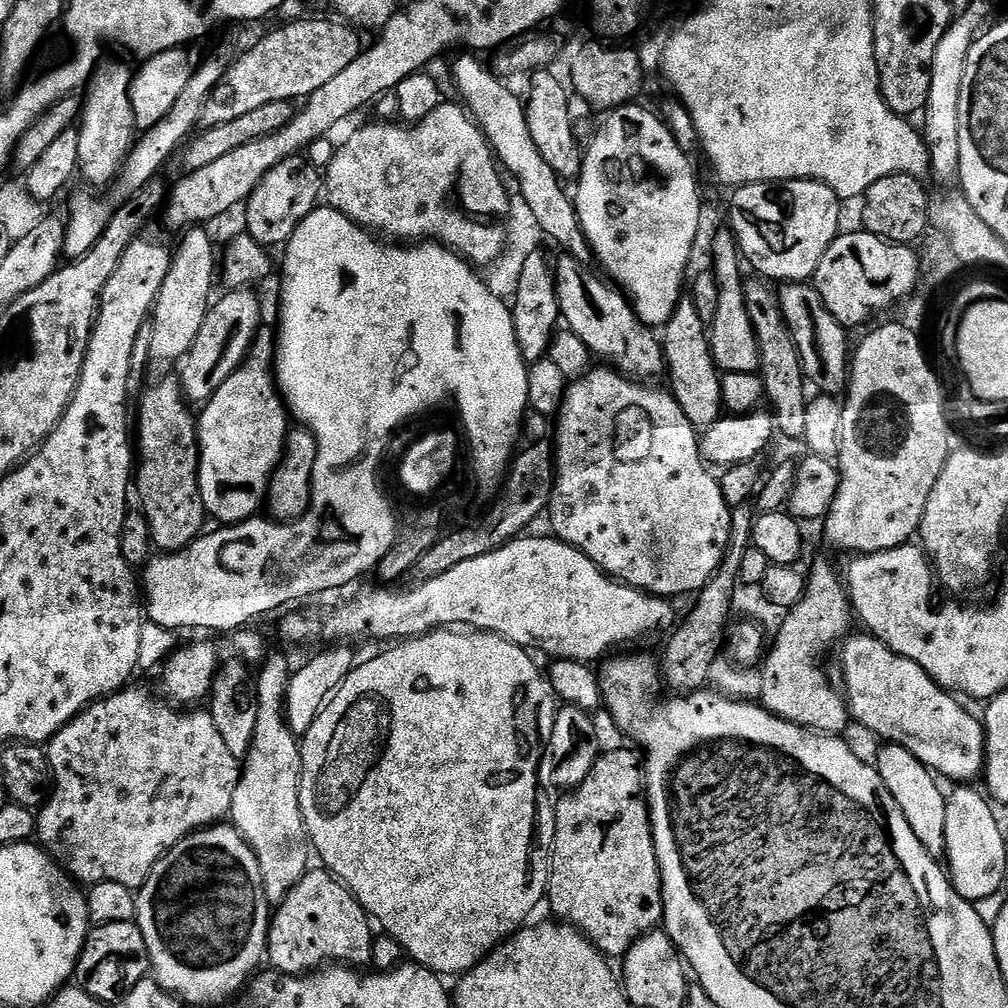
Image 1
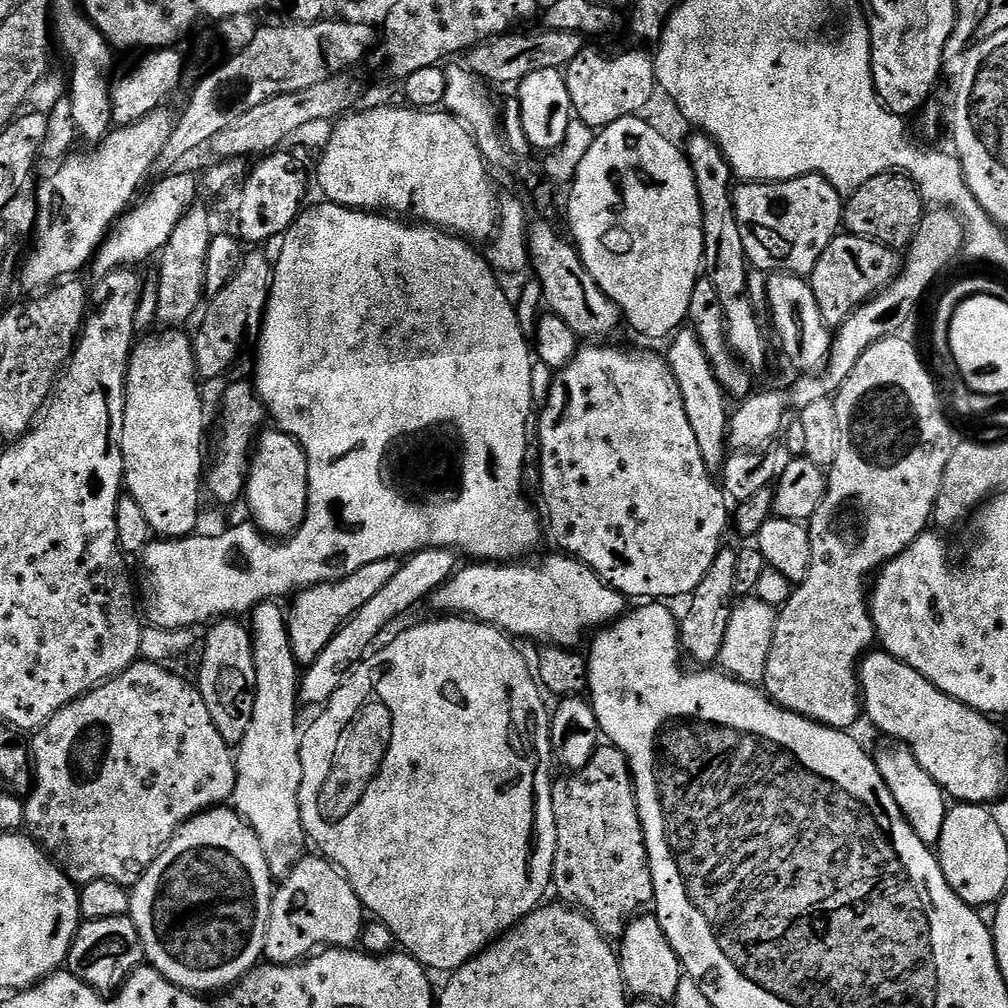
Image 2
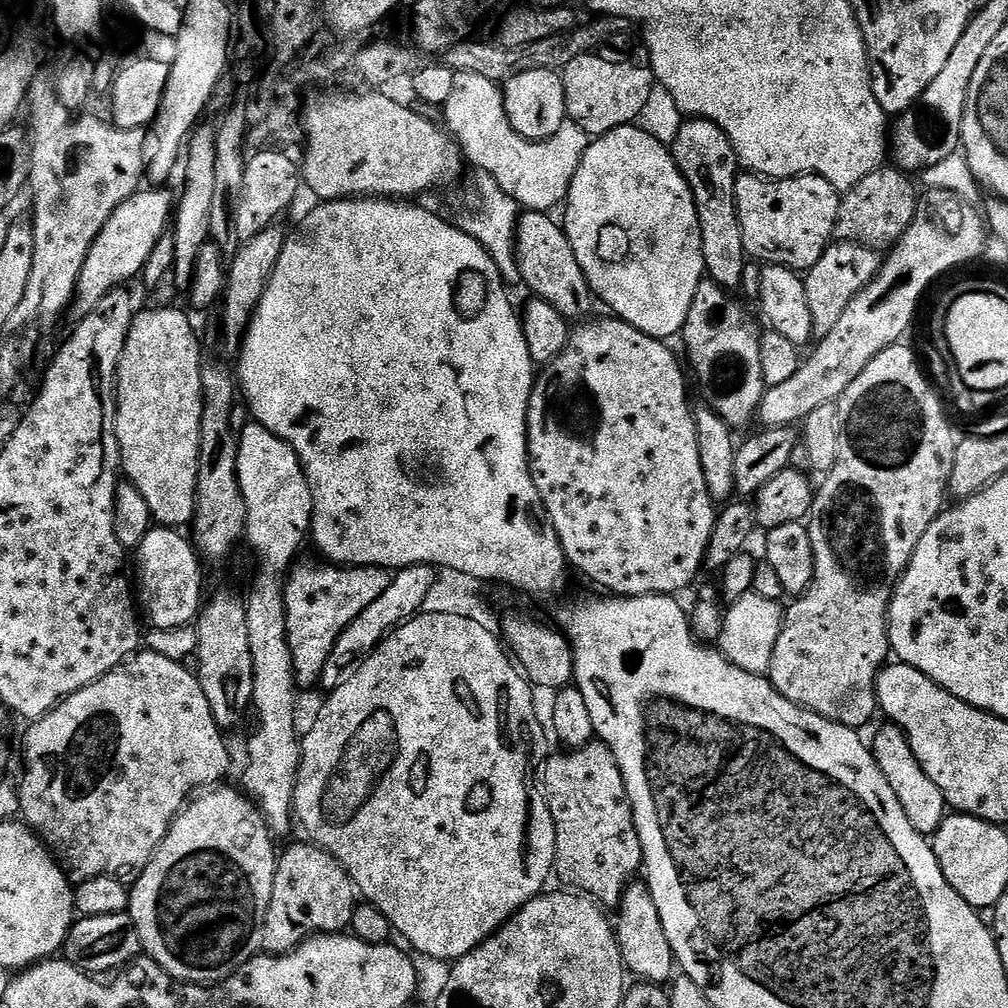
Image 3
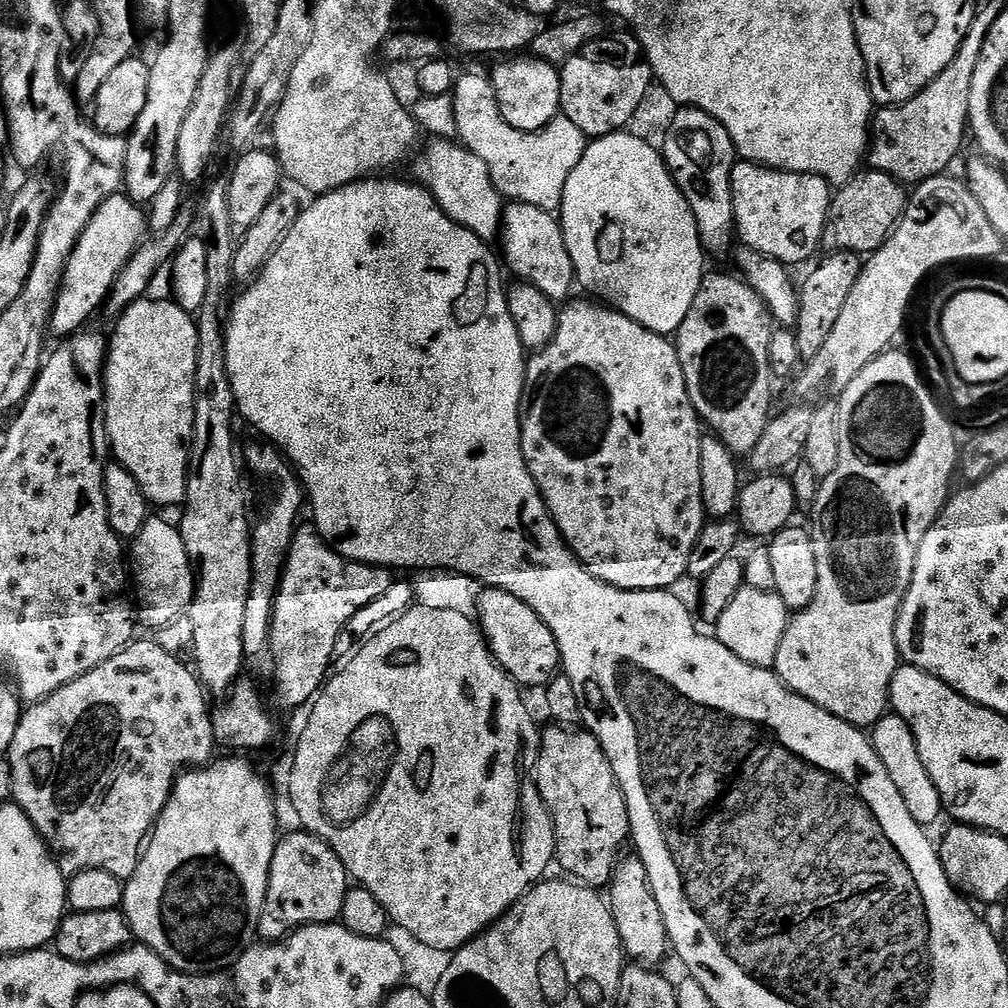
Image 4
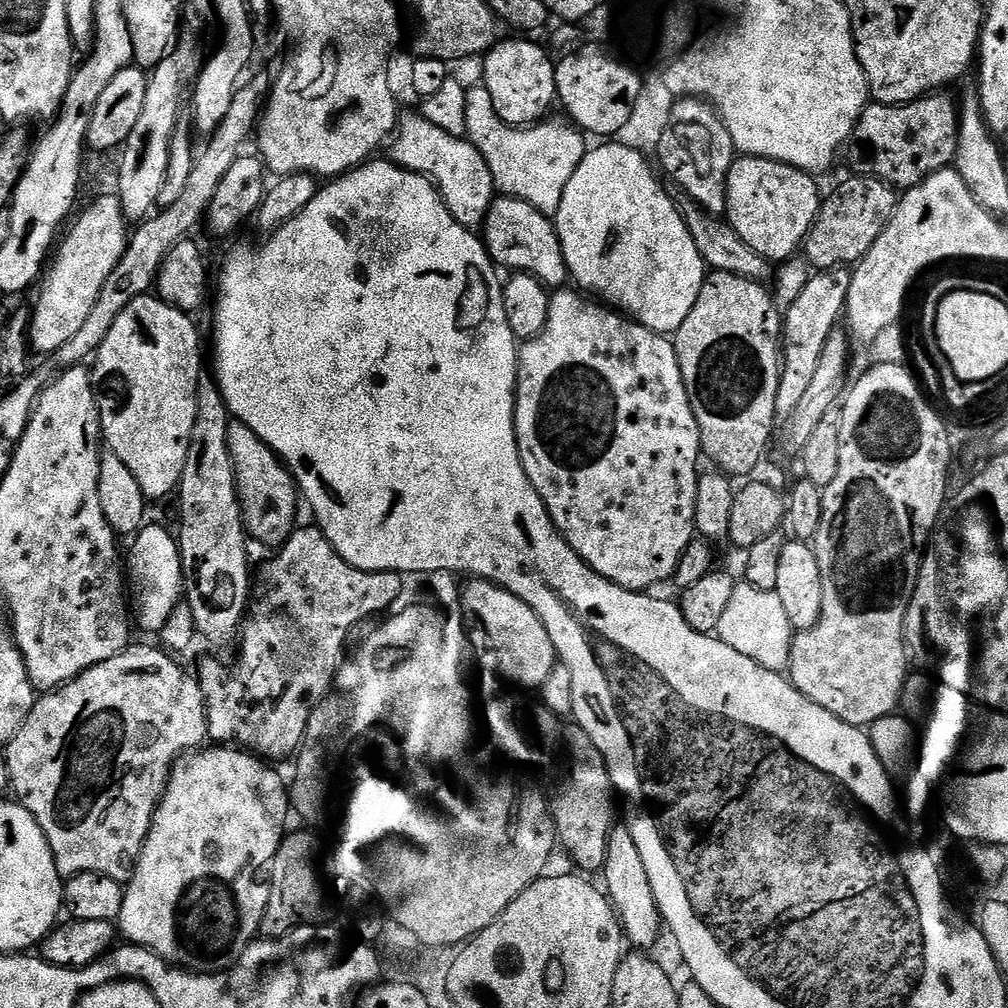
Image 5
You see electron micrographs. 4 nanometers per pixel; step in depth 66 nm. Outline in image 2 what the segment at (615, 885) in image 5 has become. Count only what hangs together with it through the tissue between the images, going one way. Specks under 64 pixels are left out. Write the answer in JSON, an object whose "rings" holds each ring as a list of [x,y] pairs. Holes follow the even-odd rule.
{"rings":[[[654,914],[638,915],[628,923],[618,940],[618,955],[624,987],[633,997],[657,1002],[675,1001],[682,979],[682,965],[666,938],[666,930],[662,930]]]}

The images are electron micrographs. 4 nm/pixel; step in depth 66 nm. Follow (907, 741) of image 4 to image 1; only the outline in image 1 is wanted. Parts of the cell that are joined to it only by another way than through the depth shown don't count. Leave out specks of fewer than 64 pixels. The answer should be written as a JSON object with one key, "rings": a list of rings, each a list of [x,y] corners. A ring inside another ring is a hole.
{"rings":[[[885,743],[881,747],[875,765],[876,773],[886,782],[886,790],[894,794],[894,802],[906,814],[906,822],[910,822],[910,830],[922,842],[922,846],[931,856],[937,858],[945,855],[944,847],[946,846],[946,792],[943,792],[936,783],[937,777],[922,763],[906,746],[901,744]]]}

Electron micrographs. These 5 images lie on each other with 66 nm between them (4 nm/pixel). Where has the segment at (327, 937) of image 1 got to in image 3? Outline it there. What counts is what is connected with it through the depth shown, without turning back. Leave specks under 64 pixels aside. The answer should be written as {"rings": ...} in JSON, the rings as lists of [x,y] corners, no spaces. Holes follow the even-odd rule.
{"rings":[[[311,842],[290,845],[279,853],[276,862],[274,890],[264,923],[263,951],[292,952],[310,936],[343,933],[352,923],[357,903],[358,893],[339,860]]]}

